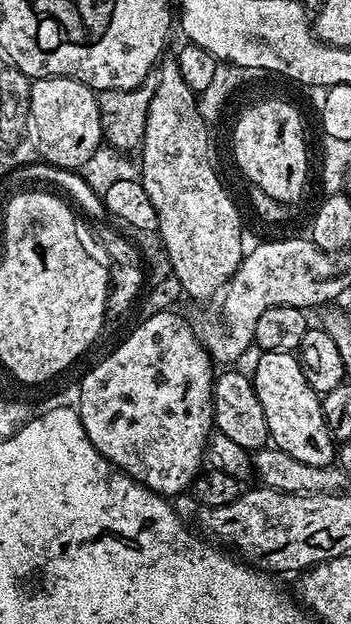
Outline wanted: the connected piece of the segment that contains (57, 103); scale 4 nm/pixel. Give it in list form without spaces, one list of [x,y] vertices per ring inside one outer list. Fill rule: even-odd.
[[[52,75],[33,80],[30,118],[34,120],[34,132],[38,138],[38,154],[43,163],[79,169],[103,146],[97,94],[88,85],[75,79]]]

